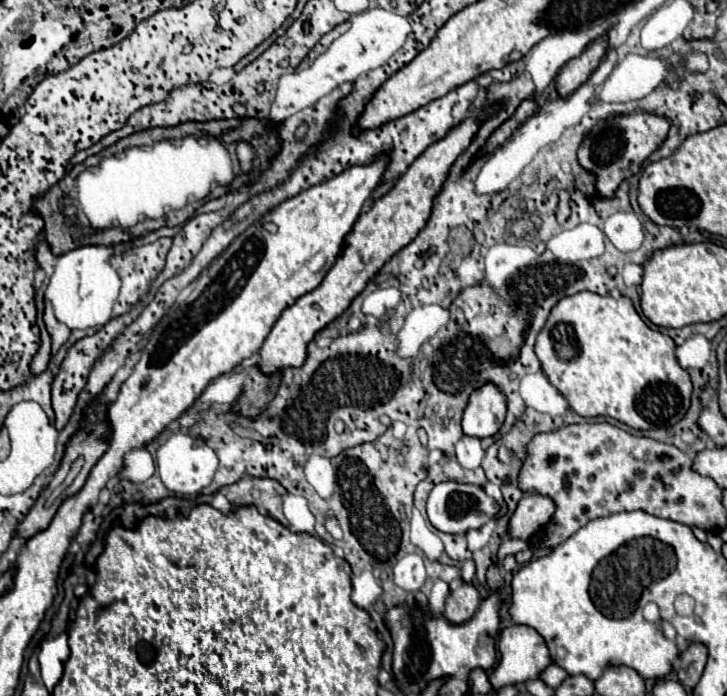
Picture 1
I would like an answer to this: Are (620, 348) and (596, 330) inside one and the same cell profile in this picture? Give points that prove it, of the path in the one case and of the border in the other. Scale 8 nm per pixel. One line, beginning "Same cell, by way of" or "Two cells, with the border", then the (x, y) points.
Same cell, by way of (606, 345)

